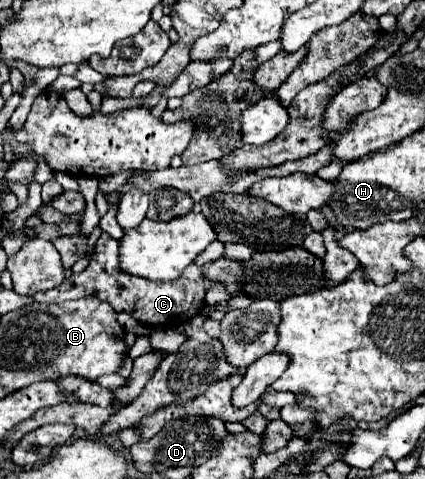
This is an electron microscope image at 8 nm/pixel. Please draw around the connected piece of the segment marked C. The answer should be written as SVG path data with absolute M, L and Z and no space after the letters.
M102 233L100 239L96 241L96 253L92 255L90 265L82 273L76 273L70 279L64 279L58 287L54 287L50 291L34 295L34 299L38 303L62 303L62 301L94 295L94 297L110 303L116 311L124 311L124 313L132 315L136 321L140 321L146 327L166 329L166 327L176 327L178 323L185 323L194 315L198 315L204 309L206 291L214 283L222 283L226 287L226 291L230 293L230 297L242 295L242 287L246 285L246 273L248 273L248 269L246 269L244 261L220 257L220 259L204 263L204 265L192 263L174 281L142 279L142 277L130 275L120 269L120 241Z

